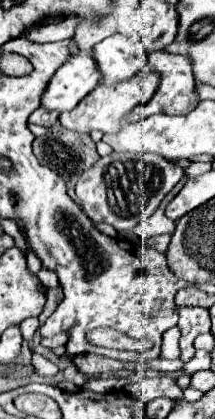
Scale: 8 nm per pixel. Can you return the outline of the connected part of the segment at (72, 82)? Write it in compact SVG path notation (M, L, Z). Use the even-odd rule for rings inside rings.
M88 53L70 55L70 59L54 73L42 95L42 107L50 111L70 111L76 107L96 85L100 83L100 71L96 59Z

